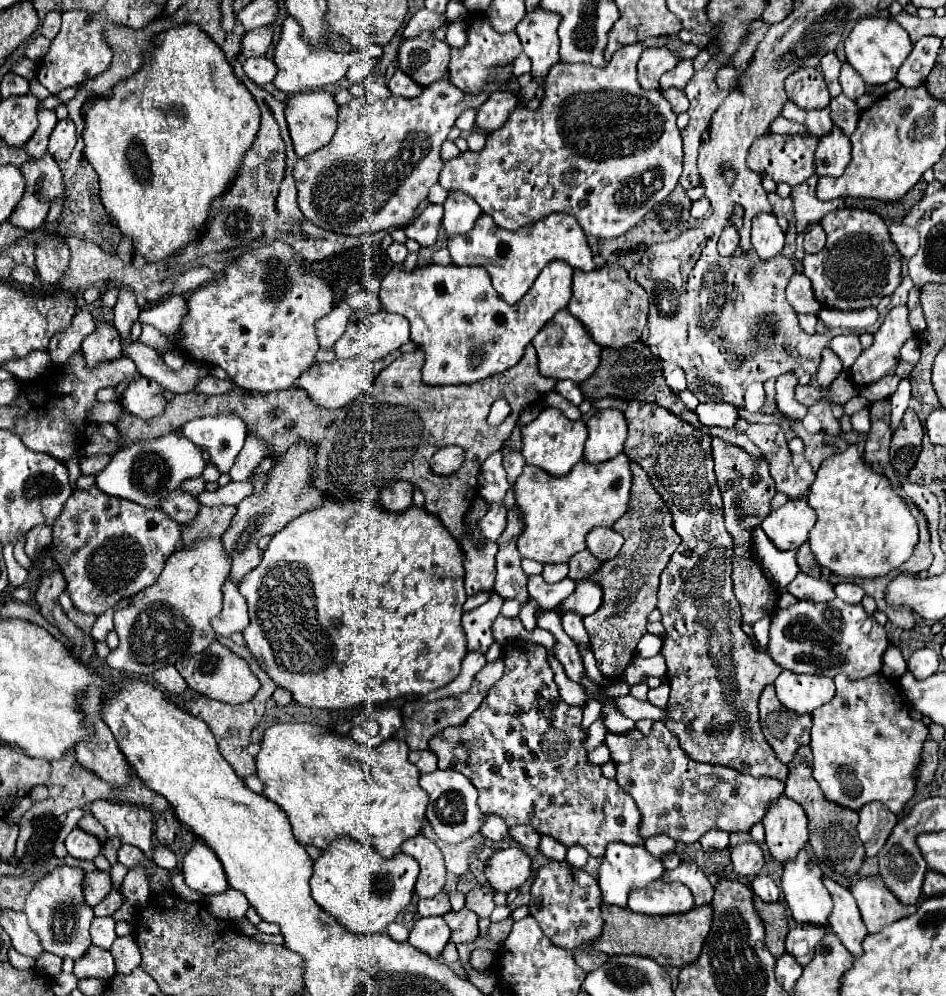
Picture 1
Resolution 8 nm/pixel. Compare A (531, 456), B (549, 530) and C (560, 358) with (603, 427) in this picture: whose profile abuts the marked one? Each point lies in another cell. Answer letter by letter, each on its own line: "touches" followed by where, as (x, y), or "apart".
A: touches (585, 441)
B: touches (602, 461)
C: apart

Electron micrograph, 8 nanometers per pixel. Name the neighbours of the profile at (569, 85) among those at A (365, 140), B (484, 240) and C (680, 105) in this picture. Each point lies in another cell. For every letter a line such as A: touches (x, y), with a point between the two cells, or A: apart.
A: touches (440, 172)
B: touches (536, 222)
C: touches (668, 101)

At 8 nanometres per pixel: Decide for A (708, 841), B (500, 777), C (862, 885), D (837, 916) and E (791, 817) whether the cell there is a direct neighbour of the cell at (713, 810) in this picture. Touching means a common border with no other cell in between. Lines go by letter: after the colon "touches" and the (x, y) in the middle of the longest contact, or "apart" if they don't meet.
A: touches (714, 828)
B: touches (635, 804)
C: apart
D: apart
E: touches (768, 804)

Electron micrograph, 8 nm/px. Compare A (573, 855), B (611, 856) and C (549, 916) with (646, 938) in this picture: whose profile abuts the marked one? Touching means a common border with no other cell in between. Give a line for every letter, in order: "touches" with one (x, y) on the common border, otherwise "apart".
A: apart
B: touches (613, 905)
C: touches (601, 927)

